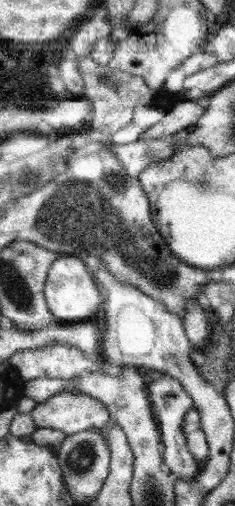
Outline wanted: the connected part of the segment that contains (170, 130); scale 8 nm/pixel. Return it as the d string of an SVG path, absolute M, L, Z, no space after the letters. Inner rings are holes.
M192 101L175 102L176 105L168 108L164 117L155 125L149 127L143 137L150 140L166 138L190 127L202 113L206 113L206 103L196 105Z

